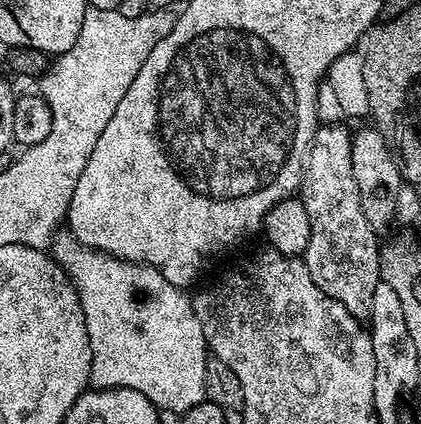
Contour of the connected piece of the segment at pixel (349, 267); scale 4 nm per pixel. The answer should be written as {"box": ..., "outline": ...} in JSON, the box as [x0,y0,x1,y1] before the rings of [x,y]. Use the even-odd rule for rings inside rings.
{"box":[299,124,381,318],"outline":[[[333,124],[330,128],[321,126],[304,153],[299,199],[307,210],[307,218],[311,218],[311,238],[303,259],[315,286],[319,286],[323,294],[335,298],[335,302],[343,305],[352,316],[365,318],[371,310],[375,286],[381,283],[381,248],[377,244],[378,233],[363,214],[359,202],[359,186],[355,186],[355,174],[351,170],[352,141],[350,129],[341,124]]]}

